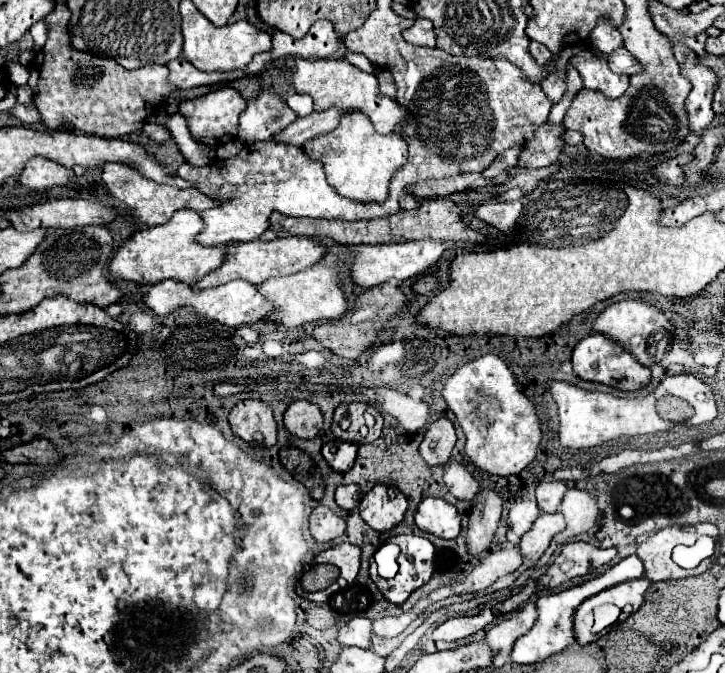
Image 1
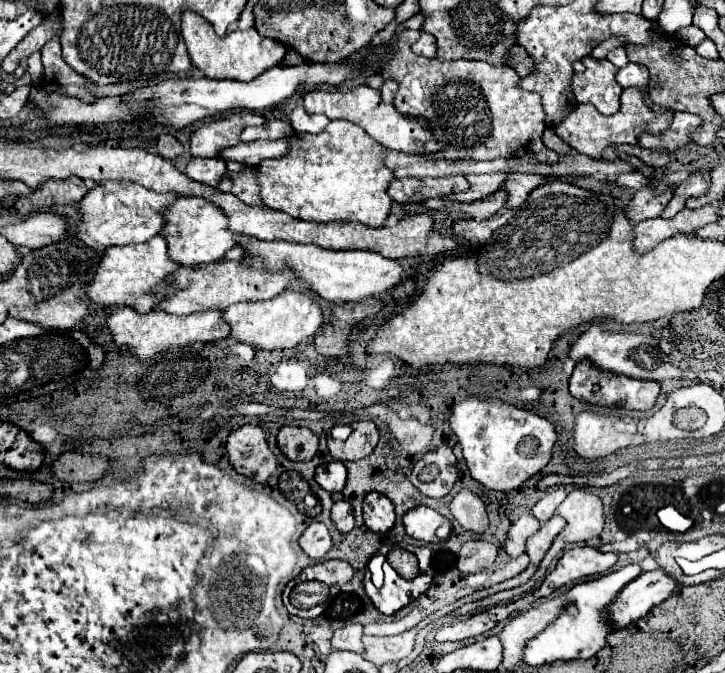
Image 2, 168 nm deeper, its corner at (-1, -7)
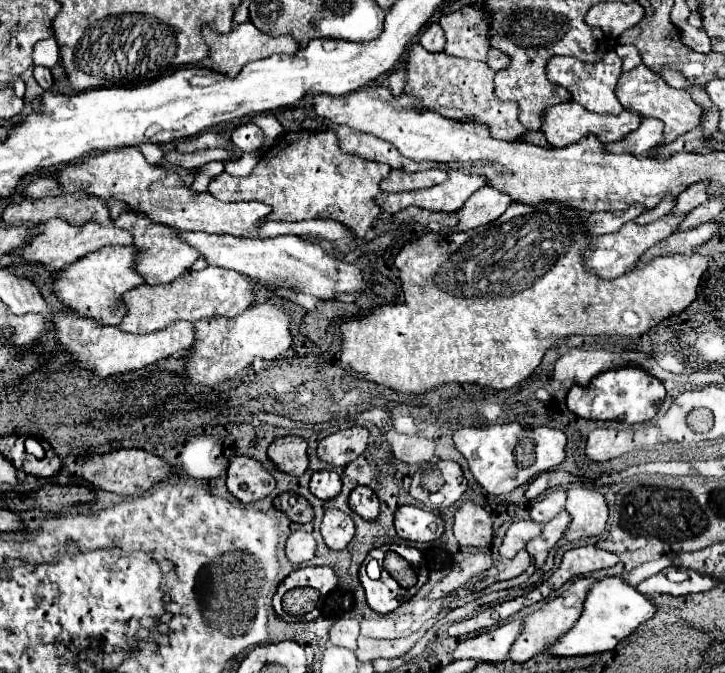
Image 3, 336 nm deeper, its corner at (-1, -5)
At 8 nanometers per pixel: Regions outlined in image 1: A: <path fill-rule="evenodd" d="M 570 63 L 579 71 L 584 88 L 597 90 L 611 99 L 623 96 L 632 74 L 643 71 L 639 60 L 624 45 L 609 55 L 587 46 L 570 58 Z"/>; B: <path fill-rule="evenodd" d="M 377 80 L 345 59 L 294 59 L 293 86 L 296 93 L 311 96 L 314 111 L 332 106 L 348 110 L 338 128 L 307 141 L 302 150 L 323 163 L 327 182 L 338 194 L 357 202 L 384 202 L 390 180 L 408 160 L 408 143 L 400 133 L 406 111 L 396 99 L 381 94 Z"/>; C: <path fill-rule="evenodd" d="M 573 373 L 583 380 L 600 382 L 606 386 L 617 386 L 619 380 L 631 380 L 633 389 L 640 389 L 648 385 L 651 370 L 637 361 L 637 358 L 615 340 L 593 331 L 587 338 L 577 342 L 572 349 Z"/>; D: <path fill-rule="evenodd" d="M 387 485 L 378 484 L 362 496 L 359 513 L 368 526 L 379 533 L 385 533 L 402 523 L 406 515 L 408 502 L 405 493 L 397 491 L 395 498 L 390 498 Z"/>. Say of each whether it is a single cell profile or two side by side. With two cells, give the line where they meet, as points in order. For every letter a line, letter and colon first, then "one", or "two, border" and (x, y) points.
A: two, border (608, 55), (607, 65), (610, 69), (617, 73), (624, 73), (629, 77)
B: two, border (348, 111), (362, 111), (368, 117), (373, 127), (381, 133), (393, 130), (399, 131)
C: one
D: one

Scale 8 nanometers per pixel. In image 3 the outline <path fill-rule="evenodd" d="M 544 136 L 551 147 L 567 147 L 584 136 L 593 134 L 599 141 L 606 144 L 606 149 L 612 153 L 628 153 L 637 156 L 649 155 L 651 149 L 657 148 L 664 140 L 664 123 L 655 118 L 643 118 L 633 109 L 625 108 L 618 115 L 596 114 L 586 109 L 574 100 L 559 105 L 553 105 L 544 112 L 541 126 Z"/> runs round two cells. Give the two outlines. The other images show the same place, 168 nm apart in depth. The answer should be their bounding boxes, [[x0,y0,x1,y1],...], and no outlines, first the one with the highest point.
[[541,100,642,147],[606,118,664,156]]

